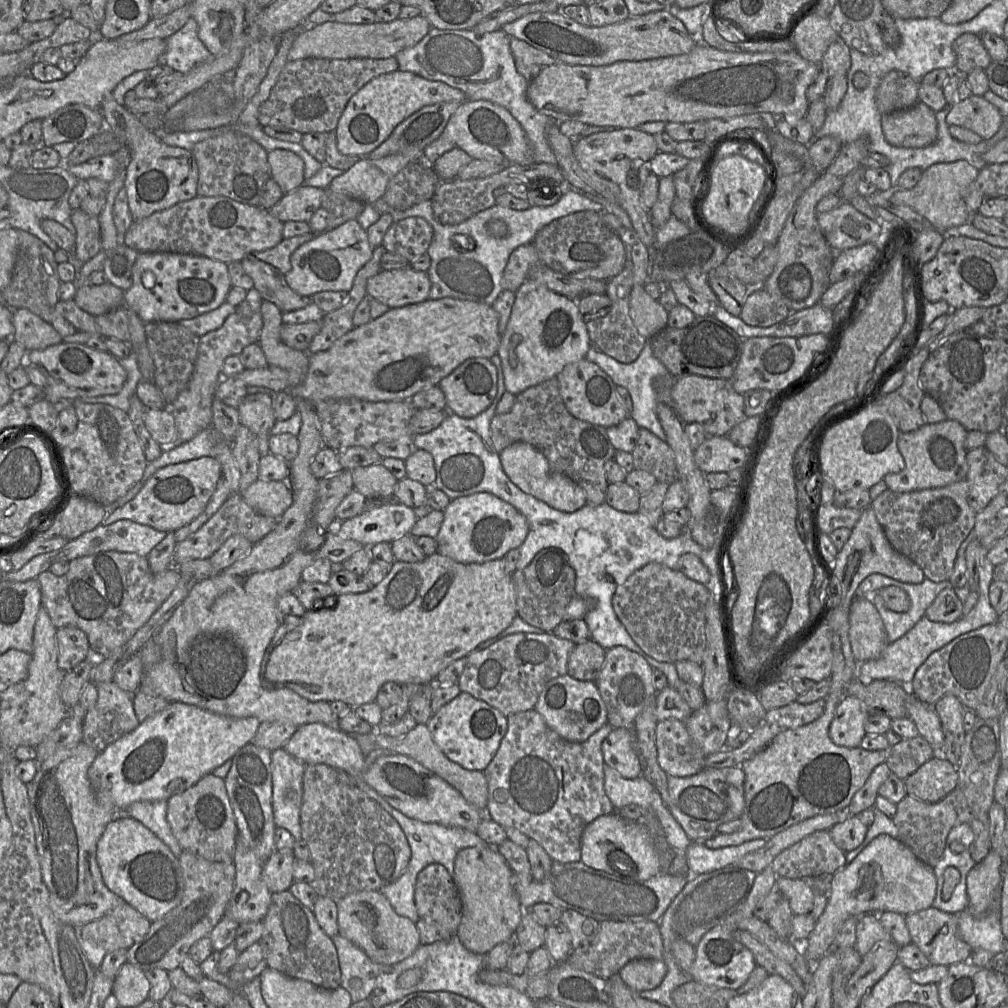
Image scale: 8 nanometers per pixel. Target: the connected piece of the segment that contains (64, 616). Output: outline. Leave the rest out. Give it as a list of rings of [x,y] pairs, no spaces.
[[[106,551],[73,559],[69,562],[68,572],[63,576],[56,576],[48,570],[42,572],[36,580],[41,590],[41,607],[47,611],[57,629],[73,626],[83,630],[95,658],[110,657],[124,660],[128,658],[125,657],[127,642],[170,596],[181,579],[181,574],[175,567],[170,567],[162,573],[153,573],[144,556]]]

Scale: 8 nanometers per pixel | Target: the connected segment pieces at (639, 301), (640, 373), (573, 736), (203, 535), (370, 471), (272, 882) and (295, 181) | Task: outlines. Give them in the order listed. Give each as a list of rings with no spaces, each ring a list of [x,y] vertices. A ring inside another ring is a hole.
[[[634,285],[629,299],[630,317],[639,334],[650,339],[667,327],[669,312],[643,286]]]
[[[646,342],[637,359],[631,363],[621,363],[591,344],[585,358],[597,364],[610,376],[615,385],[627,389],[633,402],[633,409],[628,417],[635,420],[640,428],[646,428],[661,440],[666,441],[665,431],[657,415],[657,406],[658,403],[664,403],[673,407],[671,391],[677,378],[654,356],[650,342]]]
[[[566,674],[550,680],[543,688],[535,710],[547,725],[562,738],[583,742],[607,724],[607,708],[594,681],[582,681]]]
[[[231,493],[215,514],[196,532],[177,543],[173,563],[178,564],[193,559],[209,559],[222,544],[233,535],[241,535],[253,544],[264,538],[276,525],[277,519],[254,511],[241,497],[240,493]]]
[[[381,463],[352,470],[355,490],[369,499],[394,499],[398,480]]]
[[[276,850],[266,862],[262,870],[262,878],[272,894],[289,891],[294,882],[293,867],[295,856],[293,850]]]
[[[275,149],[268,152],[268,163],[273,179],[284,194],[290,193],[304,183],[304,162],[296,153]]]

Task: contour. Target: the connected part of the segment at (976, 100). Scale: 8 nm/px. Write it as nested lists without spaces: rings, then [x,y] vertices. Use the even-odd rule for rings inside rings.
[[[971,95],[950,108],[946,116],[949,126],[969,129],[984,140],[991,139],[1002,126],[1004,117],[999,109],[983,96]]]

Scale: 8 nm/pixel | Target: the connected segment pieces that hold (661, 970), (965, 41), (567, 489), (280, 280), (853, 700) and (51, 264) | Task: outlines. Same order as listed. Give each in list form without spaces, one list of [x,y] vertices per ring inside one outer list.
[[[635,959],[625,964],[618,975],[629,988],[640,992],[659,986],[666,972],[663,960]]]
[[[973,33],[960,35],[952,48],[956,56],[955,69],[963,76],[976,68],[985,70],[992,61],[980,37]]]
[[[515,442],[499,453],[503,471],[523,492],[534,496],[556,510],[571,513],[586,503],[584,490],[566,475],[555,470],[546,457],[526,442]]]
[[[253,255],[246,256],[240,262],[262,298],[275,304],[282,312],[299,310],[313,302],[311,297],[294,292],[287,284],[285,275],[274,266]]]
[[[844,694],[835,709],[829,736],[838,746],[859,747],[866,734],[868,712],[856,697]]]
[[[16,229],[18,253],[9,284],[1,291],[4,299],[15,308],[26,308],[51,324],[51,314],[59,299],[60,279],[54,252],[36,236]]]

